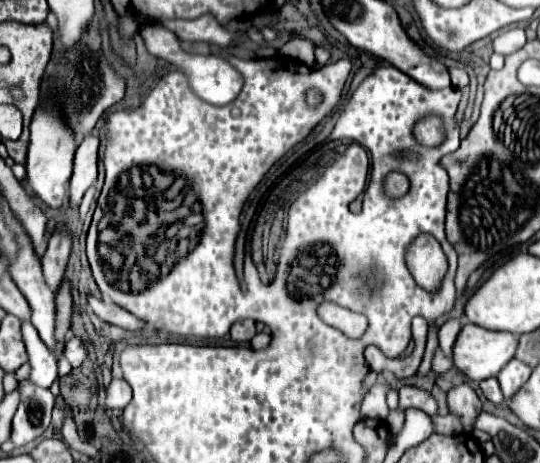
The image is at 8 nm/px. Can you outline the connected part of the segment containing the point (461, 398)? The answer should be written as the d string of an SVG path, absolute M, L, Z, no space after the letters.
M461 383L453 389L449 389L447 403L449 403L449 411L461 417L461 423L463 423L465 431L469 433L471 419L475 419L481 413L481 401L479 401L477 393L467 383Z

